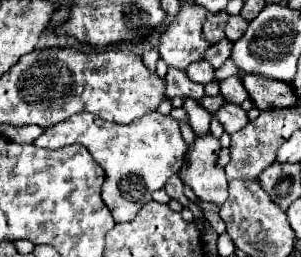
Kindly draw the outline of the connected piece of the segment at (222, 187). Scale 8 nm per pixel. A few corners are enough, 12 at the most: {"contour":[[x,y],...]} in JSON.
{"contour":[[196,135],[178,177],[202,201],[222,205],[228,181],[220,139]]}

